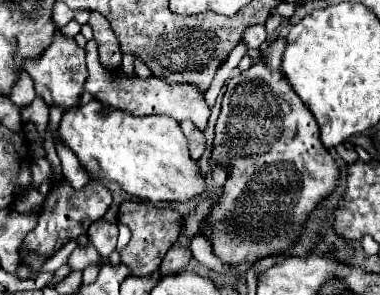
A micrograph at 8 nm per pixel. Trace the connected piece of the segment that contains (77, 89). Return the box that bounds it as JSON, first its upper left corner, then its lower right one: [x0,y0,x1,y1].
[25,29,87,111]

